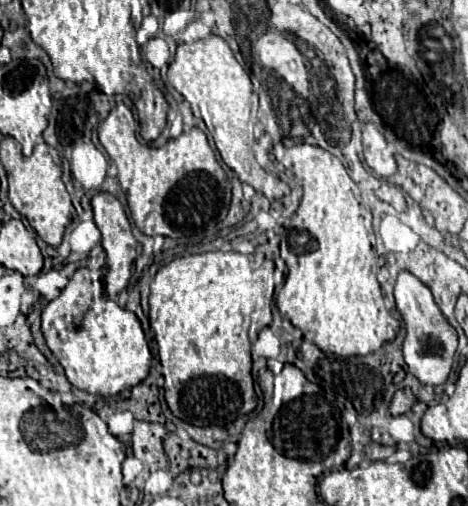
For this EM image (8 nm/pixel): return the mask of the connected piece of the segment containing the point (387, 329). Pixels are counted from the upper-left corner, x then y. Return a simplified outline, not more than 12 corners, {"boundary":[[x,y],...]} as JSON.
{"boundary":[[291,148],[303,198],[277,308],[325,354],[365,356],[383,304],[371,210],[343,162]]}

